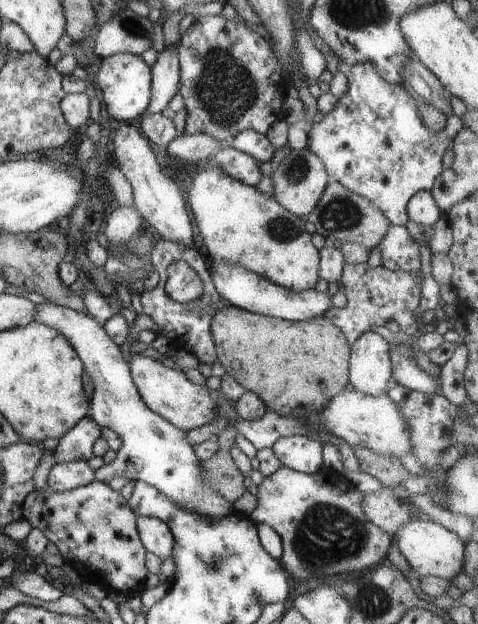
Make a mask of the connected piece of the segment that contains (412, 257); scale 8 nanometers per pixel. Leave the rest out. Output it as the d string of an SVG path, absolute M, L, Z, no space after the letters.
M391 223L387 235L377 247L381 253L383 268L406 272L421 270L421 246L413 240L405 225Z

